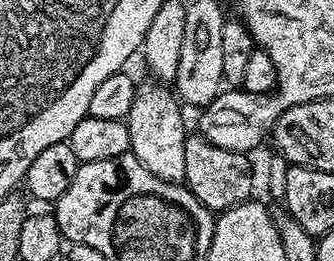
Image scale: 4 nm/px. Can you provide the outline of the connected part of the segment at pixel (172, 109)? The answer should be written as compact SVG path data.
M140 82L136 86L133 109L129 109L125 120L131 142L130 154L135 155L149 173L161 177L166 183L177 183L185 173L185 141L189 134L189 128L183 124L184 108L164 84L150 82Z

